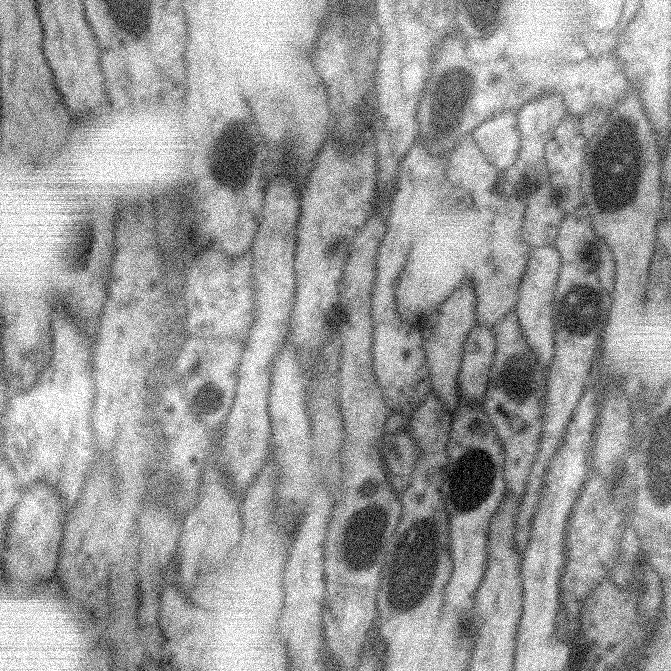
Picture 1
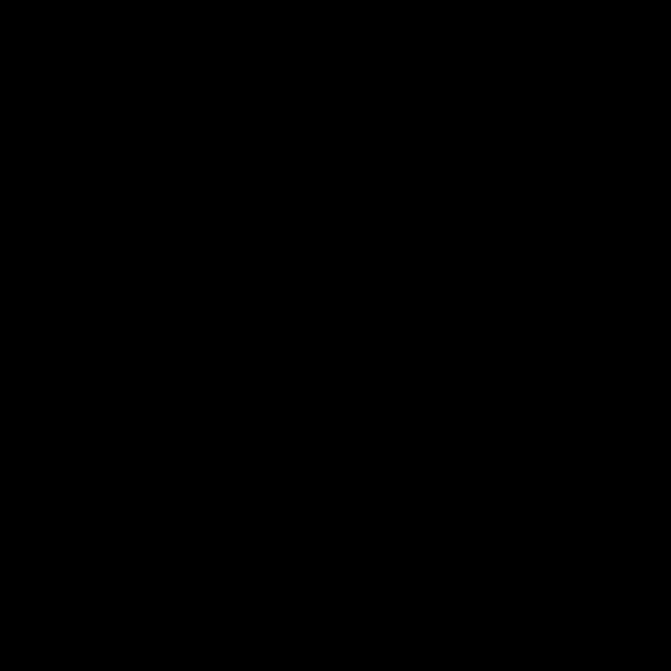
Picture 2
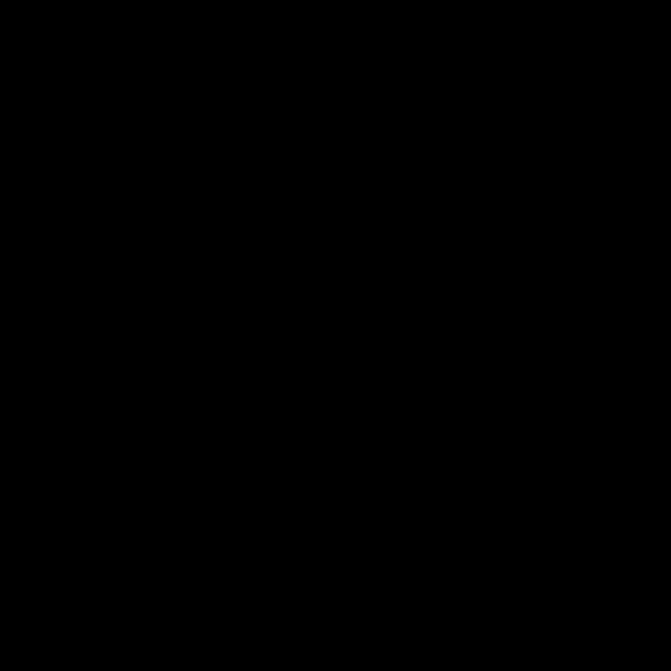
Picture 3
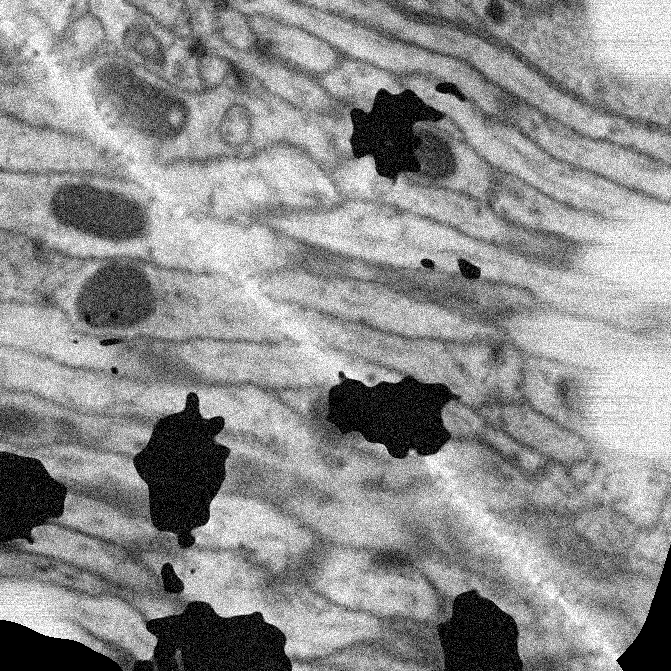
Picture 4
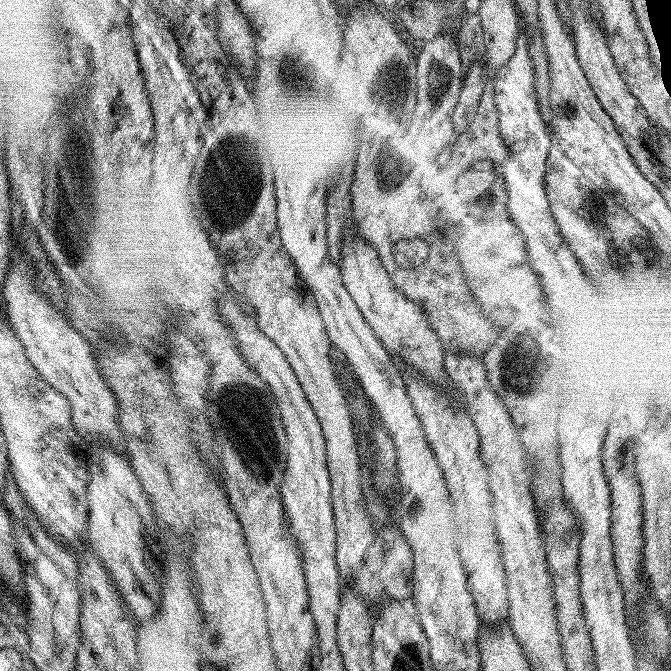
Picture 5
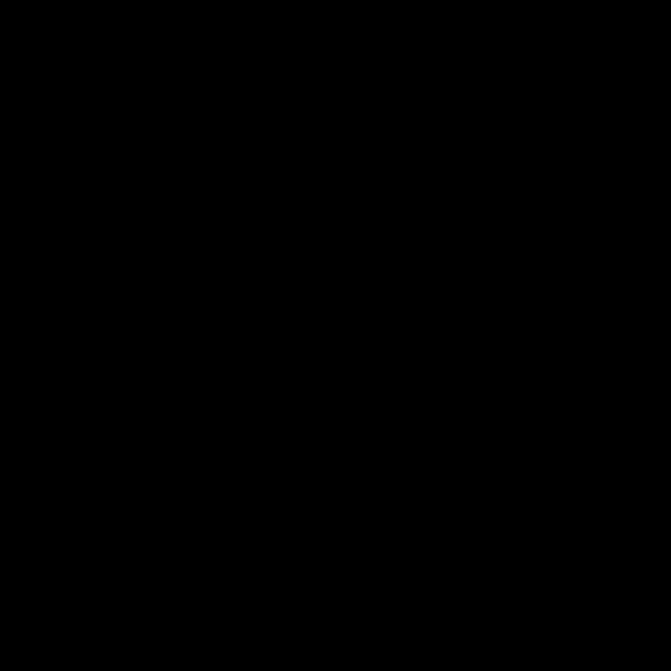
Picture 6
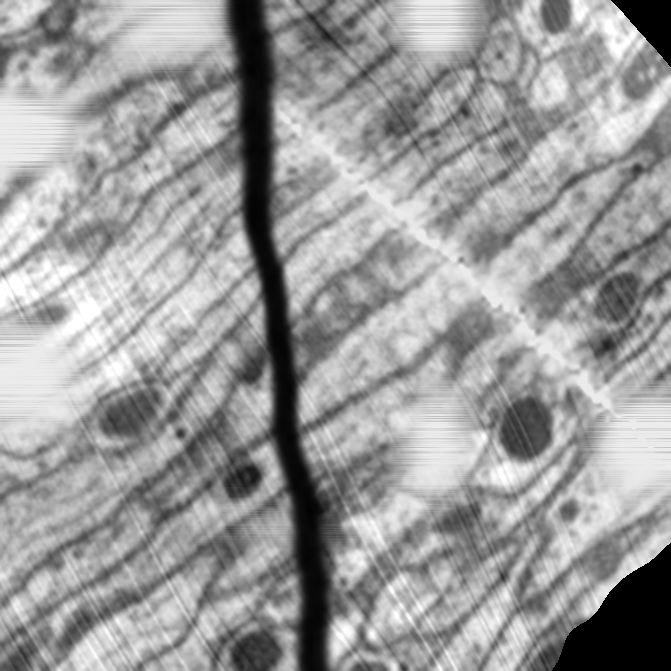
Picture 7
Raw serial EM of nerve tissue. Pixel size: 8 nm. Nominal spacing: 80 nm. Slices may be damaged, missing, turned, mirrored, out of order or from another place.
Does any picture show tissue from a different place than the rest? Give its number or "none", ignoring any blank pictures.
none

